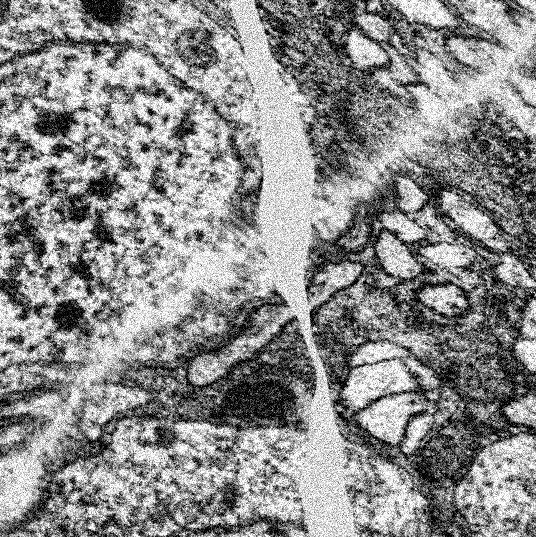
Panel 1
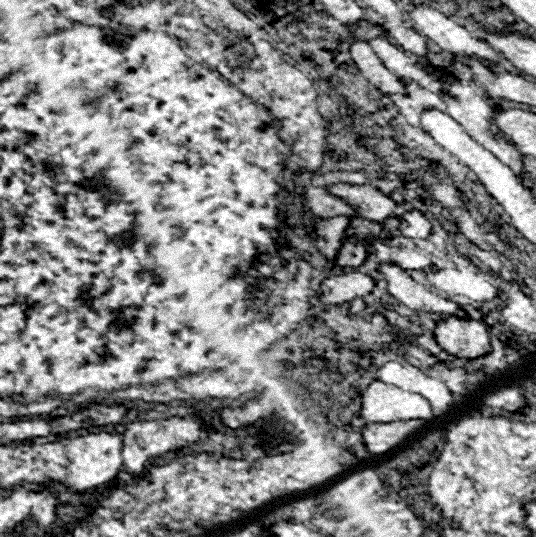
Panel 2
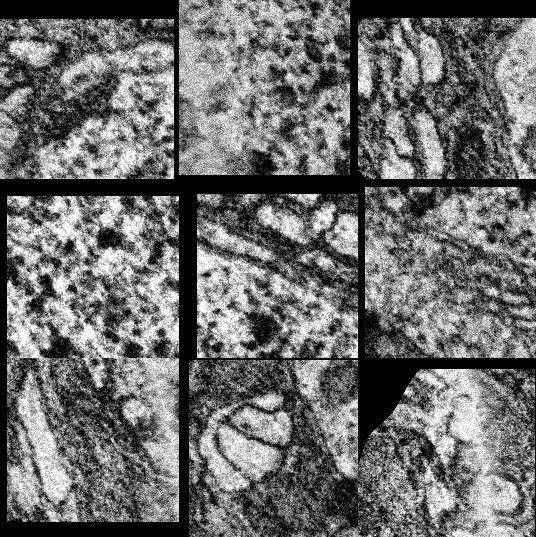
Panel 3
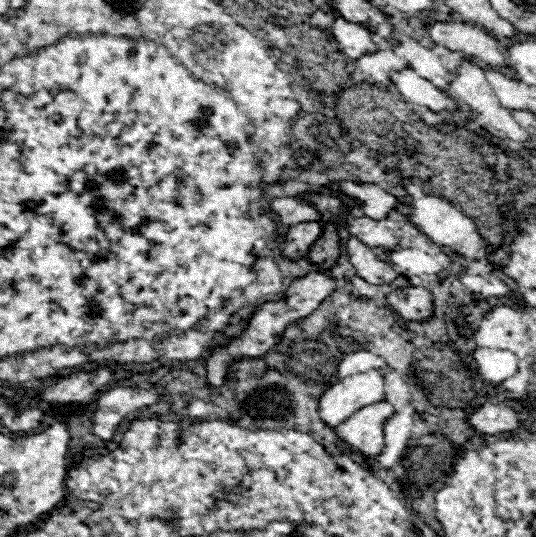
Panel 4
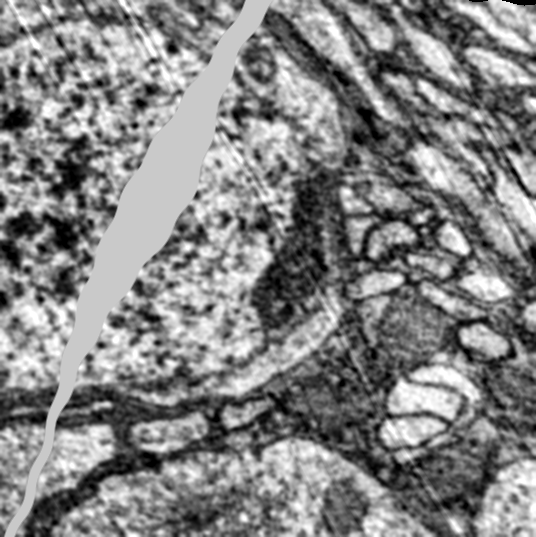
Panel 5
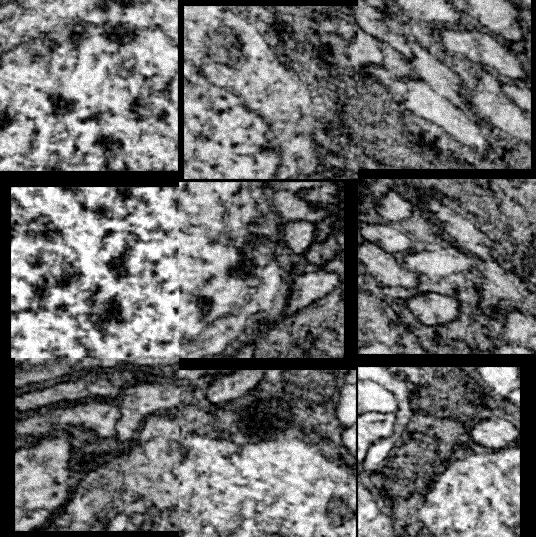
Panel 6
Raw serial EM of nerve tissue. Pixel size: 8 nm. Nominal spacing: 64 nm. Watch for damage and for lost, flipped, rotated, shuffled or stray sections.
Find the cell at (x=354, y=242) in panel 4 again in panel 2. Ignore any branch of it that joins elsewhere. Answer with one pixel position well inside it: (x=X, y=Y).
(x=401, y=286)

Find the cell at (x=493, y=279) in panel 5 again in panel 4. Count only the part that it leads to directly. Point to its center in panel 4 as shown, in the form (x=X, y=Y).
(x=416, y=262)

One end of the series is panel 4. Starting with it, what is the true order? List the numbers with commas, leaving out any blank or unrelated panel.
4, 1, 6, 3, 2, 5

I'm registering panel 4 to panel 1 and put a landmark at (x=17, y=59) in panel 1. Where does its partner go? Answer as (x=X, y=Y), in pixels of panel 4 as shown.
(x=33, y=51)

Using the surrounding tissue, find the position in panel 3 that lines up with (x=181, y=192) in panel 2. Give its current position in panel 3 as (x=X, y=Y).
(x=290, y=6)

